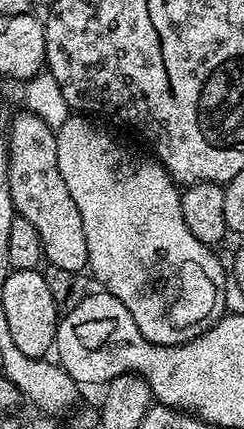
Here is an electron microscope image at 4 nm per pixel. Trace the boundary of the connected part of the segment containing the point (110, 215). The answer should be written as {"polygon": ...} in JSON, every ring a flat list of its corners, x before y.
{"polygon":[[71,116,62,126,56,127,57,135,57,155,59,156,59,173,63,175,63,184,67,184,67,192,71,192,71,200,75,200,75,208,79,208,79,216,83,216,83,236,87,236,87,256,89,264,88,273,95,279,102,291,110,294,119,300,127,311,131,312,131,317,135,320,144,338,149,342,157,345,179,346,185,342,197,338,200,334,205,333,214,321,213,313,220,307,223,302,223,291,227,281,227,270,221,267,221,262,216,258,214,251,205,246,195,236,191,236,187,223,183,220,183,208,181,207,181,190,178,183,173,181,160,162,152,156,144,158,141,154,132,154,127,147,121,142,116,142,103,127,100,121,94,120,89,116]]}

